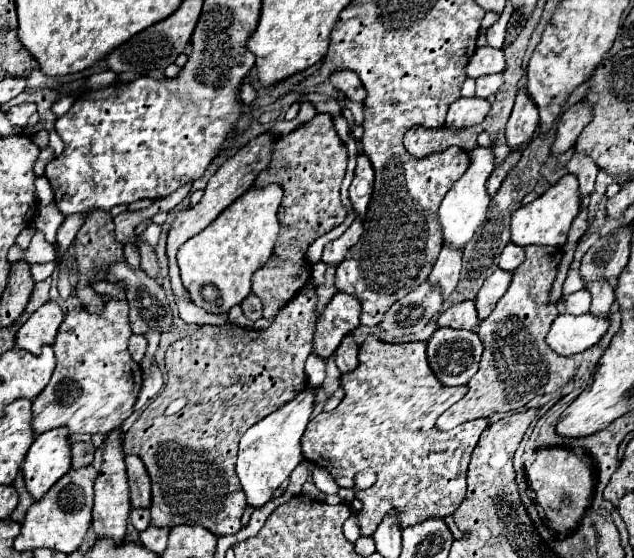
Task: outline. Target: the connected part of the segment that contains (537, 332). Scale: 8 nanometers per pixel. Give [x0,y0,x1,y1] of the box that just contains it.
[437,245,579,431]

